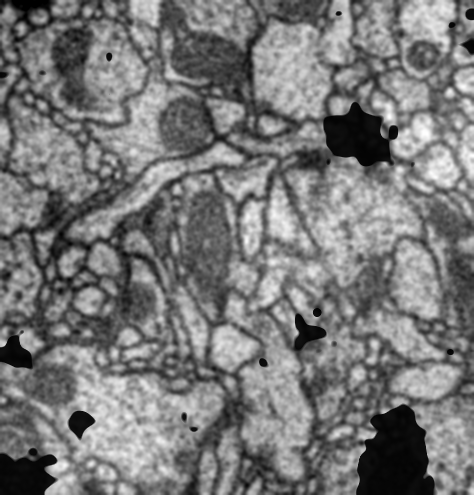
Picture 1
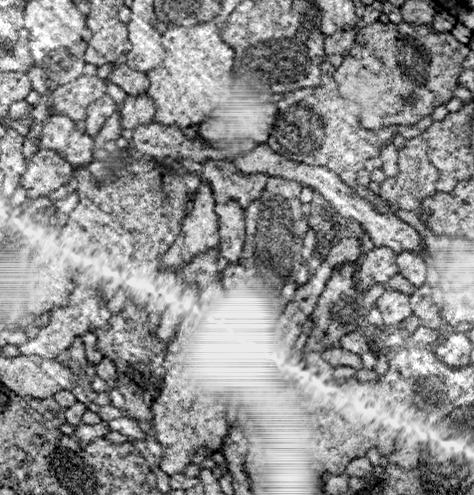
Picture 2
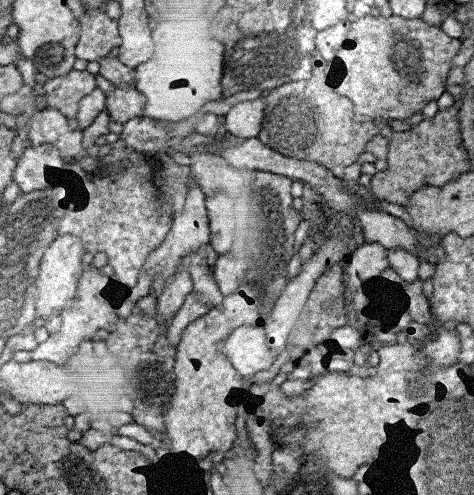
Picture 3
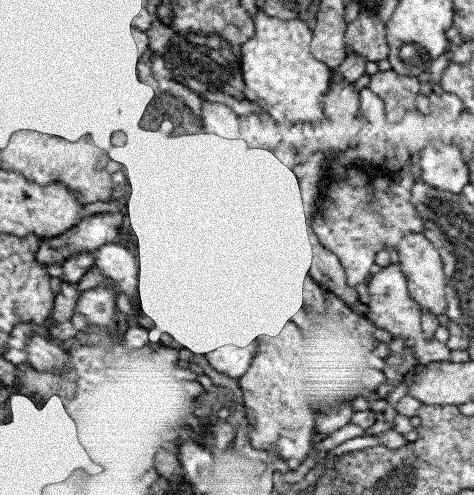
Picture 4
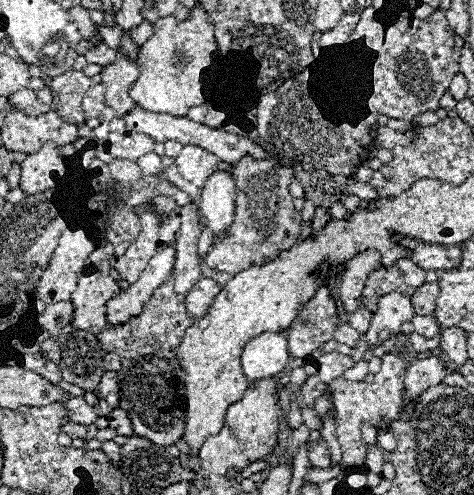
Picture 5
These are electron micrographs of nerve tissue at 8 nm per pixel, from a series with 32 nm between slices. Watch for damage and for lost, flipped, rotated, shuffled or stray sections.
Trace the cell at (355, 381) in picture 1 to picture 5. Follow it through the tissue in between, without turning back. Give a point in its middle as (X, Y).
(109, 387)

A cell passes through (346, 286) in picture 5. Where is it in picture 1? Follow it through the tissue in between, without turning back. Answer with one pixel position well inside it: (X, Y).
(103, 259)

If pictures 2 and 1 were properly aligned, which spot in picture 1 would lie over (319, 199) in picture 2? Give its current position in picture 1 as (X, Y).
(163, 194)

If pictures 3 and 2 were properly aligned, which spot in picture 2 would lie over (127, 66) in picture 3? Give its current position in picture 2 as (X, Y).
(136, 71)

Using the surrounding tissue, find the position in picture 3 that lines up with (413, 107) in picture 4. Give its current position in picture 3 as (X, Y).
(50, 105)

